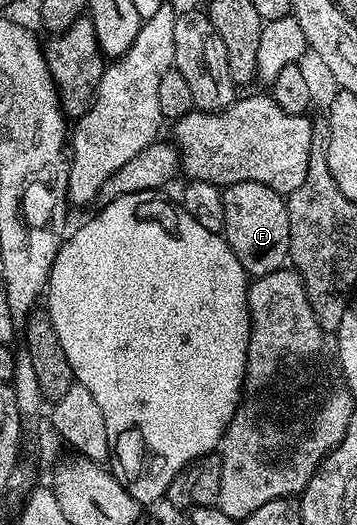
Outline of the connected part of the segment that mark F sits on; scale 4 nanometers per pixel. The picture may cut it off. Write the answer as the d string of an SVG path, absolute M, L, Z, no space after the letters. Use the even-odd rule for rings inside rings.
M240 182L223 189L223 235L249 277L265 276L285 267L289 250L289 212L279 192L258 182Z

